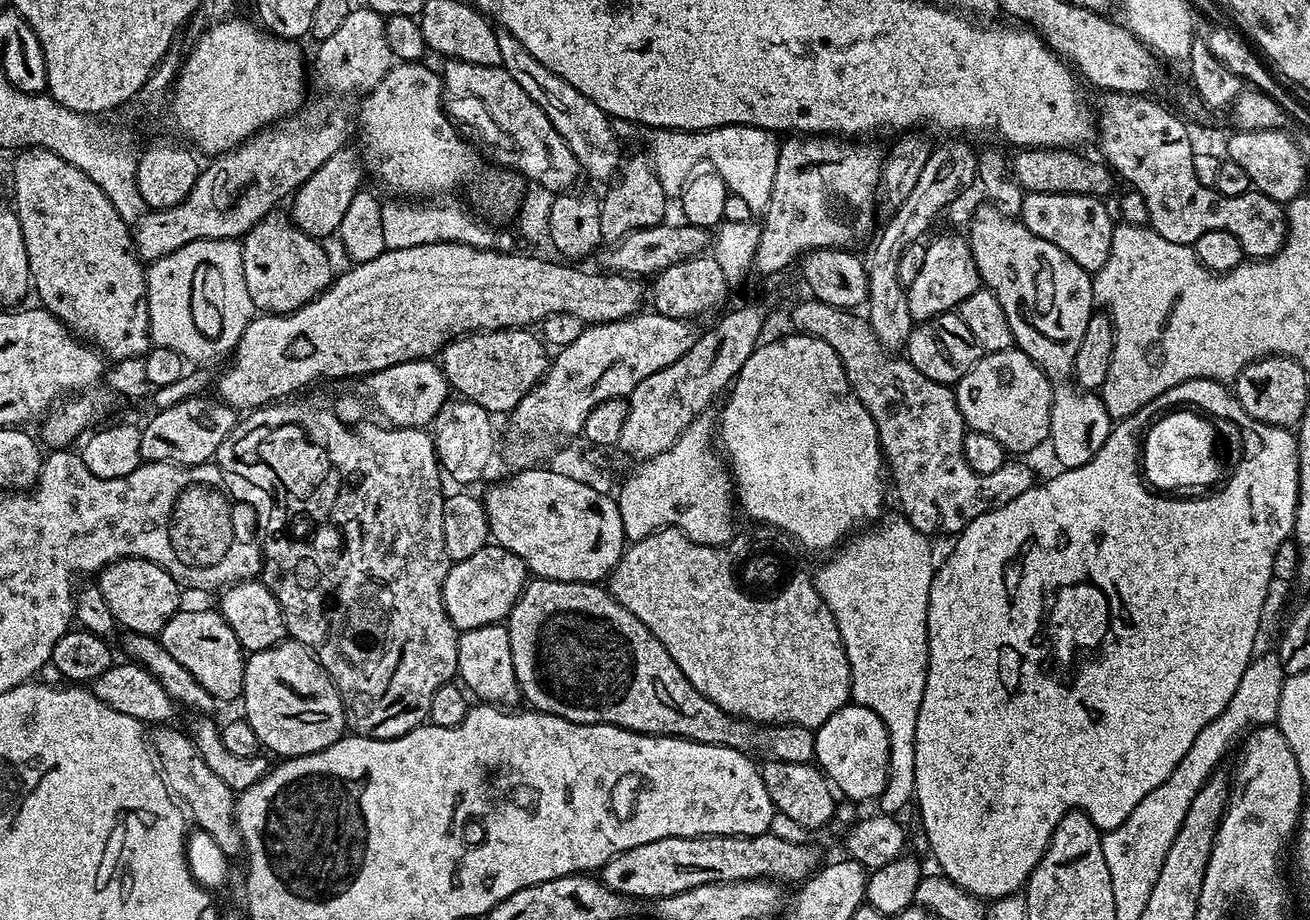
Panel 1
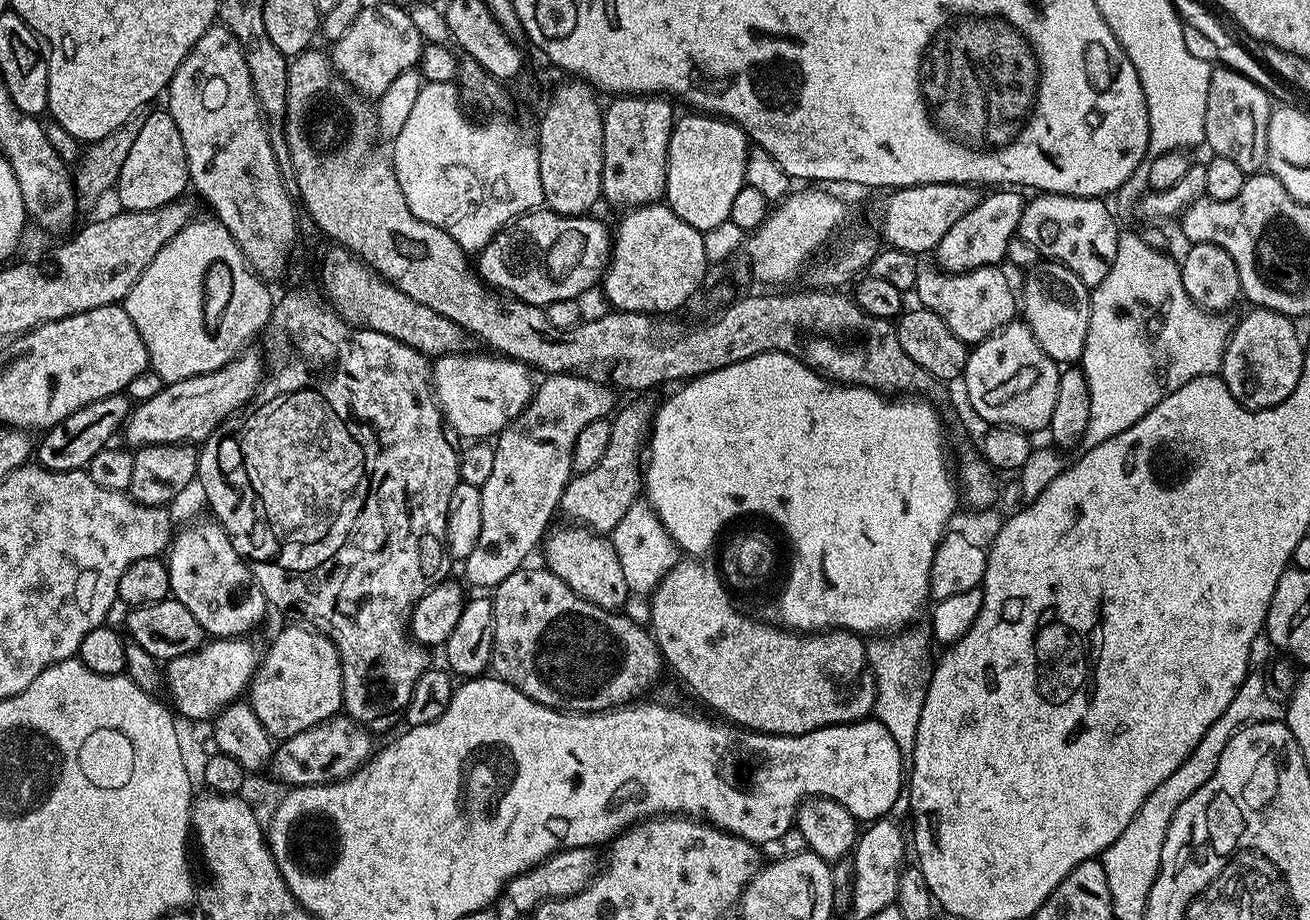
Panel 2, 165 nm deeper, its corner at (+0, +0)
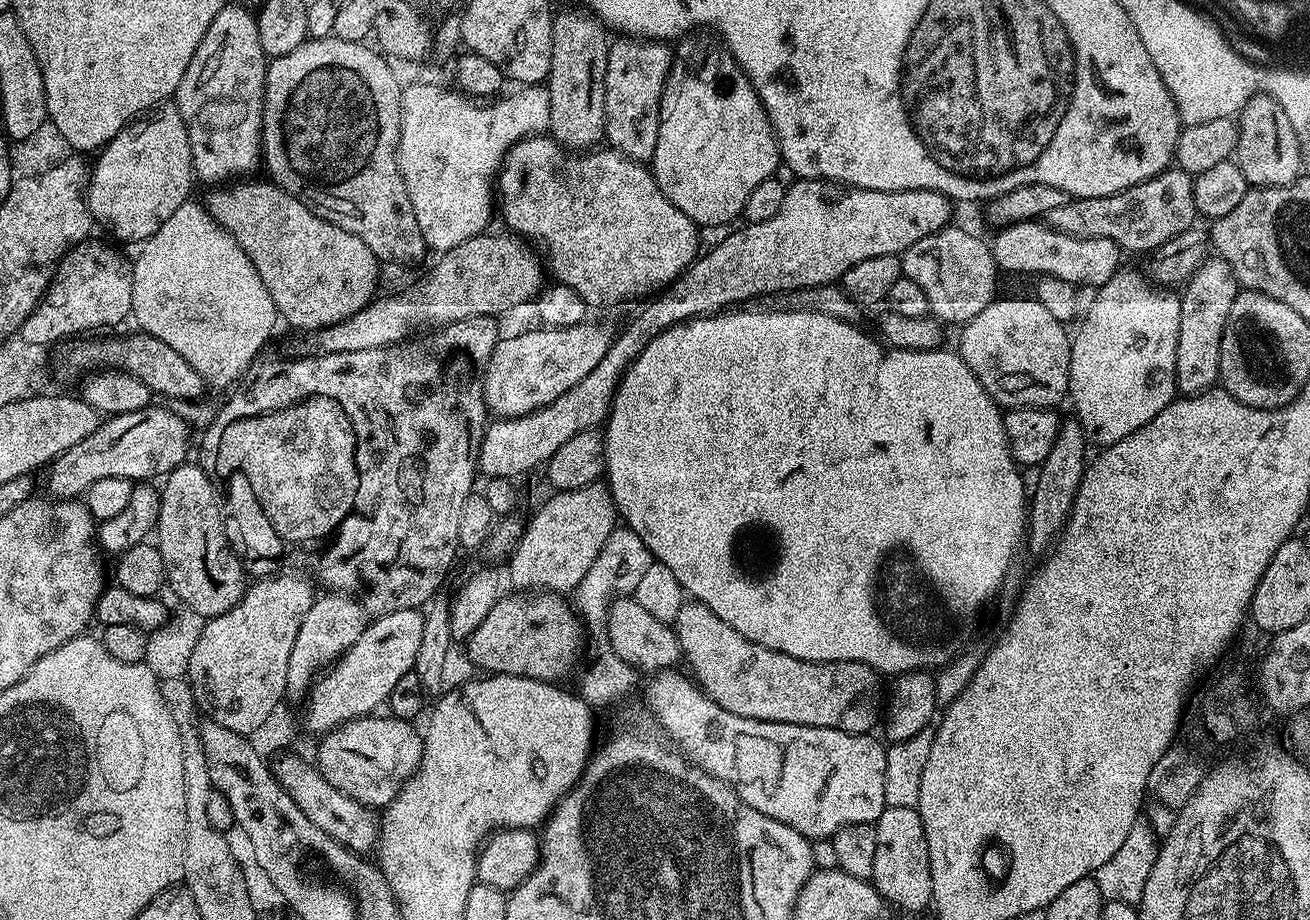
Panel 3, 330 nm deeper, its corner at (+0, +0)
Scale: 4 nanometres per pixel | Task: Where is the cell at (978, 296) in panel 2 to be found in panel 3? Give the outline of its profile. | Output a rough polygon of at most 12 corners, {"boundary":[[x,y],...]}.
{"boundary":[[949,226],[900,256],[929,313],[968,324],[998,296],[989,241]]}

